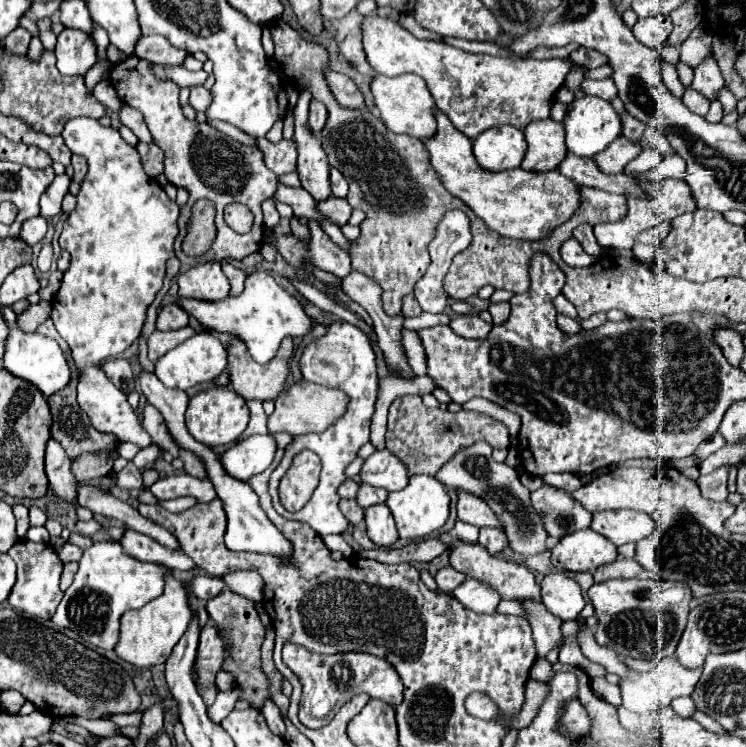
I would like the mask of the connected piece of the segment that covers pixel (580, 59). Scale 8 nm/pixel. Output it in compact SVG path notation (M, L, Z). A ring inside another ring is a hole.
M578 48L568 56L574 64L584 66L584 68L598 68L604 66L608 60L604 60L604 56L600 56L600 52L596 50L588 50L588 48Z

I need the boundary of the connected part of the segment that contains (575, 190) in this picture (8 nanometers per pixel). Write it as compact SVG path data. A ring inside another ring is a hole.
M436 110L436 122L438 122L438 132L432 140L424 140L428 152L430 152L430 164L432 168L440 174L444 186L458 196L460 200L464 200L484 222L490 230L498 232L500 236L506 238L514 238L514 240L542 240L548 238L550 232L564 224L580 206L580 186L562 176L556 170L548 170L548 172L526 172L522 168L512 168L512 172L484 172L484 168L480 168L474 160L472 154L472 142L462 134L456 132L456 128L452 128L452 122L448 120L448 116L444 116L440 110Z

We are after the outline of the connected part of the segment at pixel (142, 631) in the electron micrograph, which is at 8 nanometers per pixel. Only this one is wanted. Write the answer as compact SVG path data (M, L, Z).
M168 574L166 586L162 596L156 600L150 600L146 606L138 610L128 610L120 620L120 642L114 648L114 652L124 660L130 662L136 668L150 668L156 664L164 664L176 642L186 632L188 624L192 620L192 610L188 604L188 592L182 586L182 582L174 580L172 574Z

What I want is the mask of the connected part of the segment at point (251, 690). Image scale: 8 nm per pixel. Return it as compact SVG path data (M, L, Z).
M222 590L218 596L214 596L212 600L206 602L206 610L208 610L208 616L210 616L210 622L216 624L216 628L220 632L224 632L224 644L226 644L226 654L224 654L224 662L222 662L222 670L230 672L234 676L234 684L242 688L242 694L240 698L242 700L248 700L254 708L262 708L262 704L266 700L270 700L270 692L268 692L268 678L266 674L262 672L262 666L260 666L260 646L264 642L264 634L266 634L266 628L262 626L260 618L258 618L258 612L254 608L254 602L244 598L244 596L238 596L234 592L228 592L228 590Z

